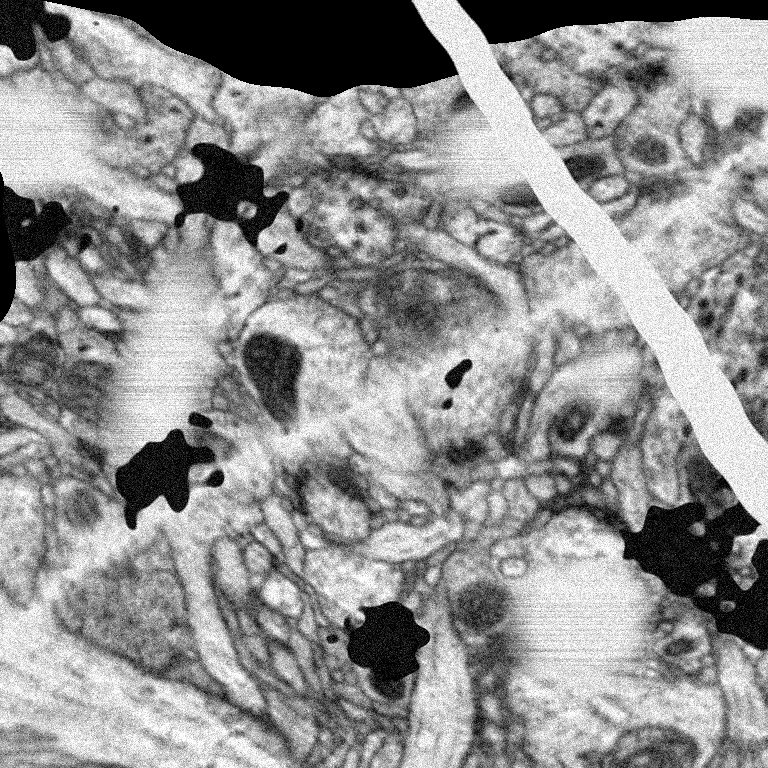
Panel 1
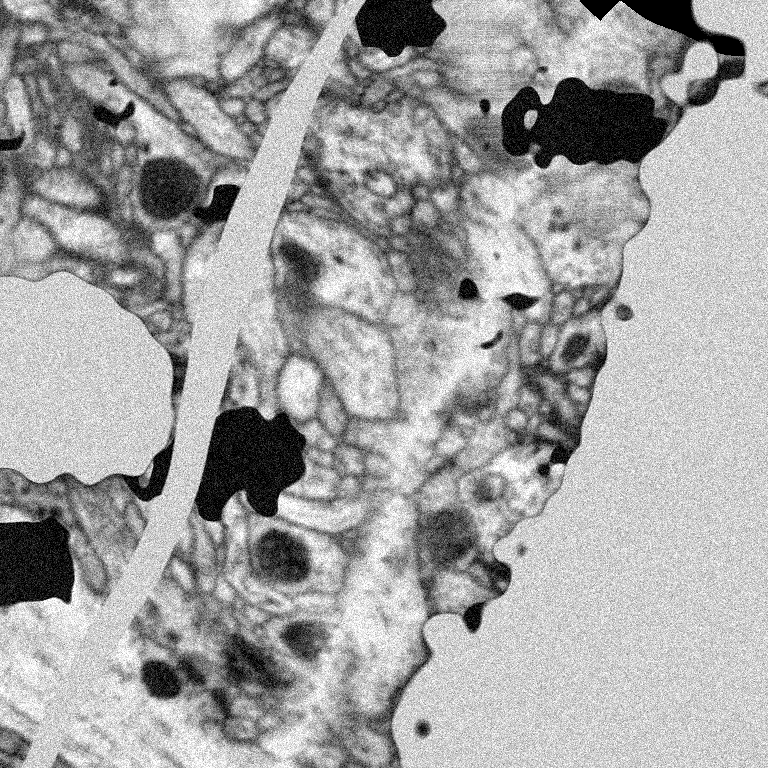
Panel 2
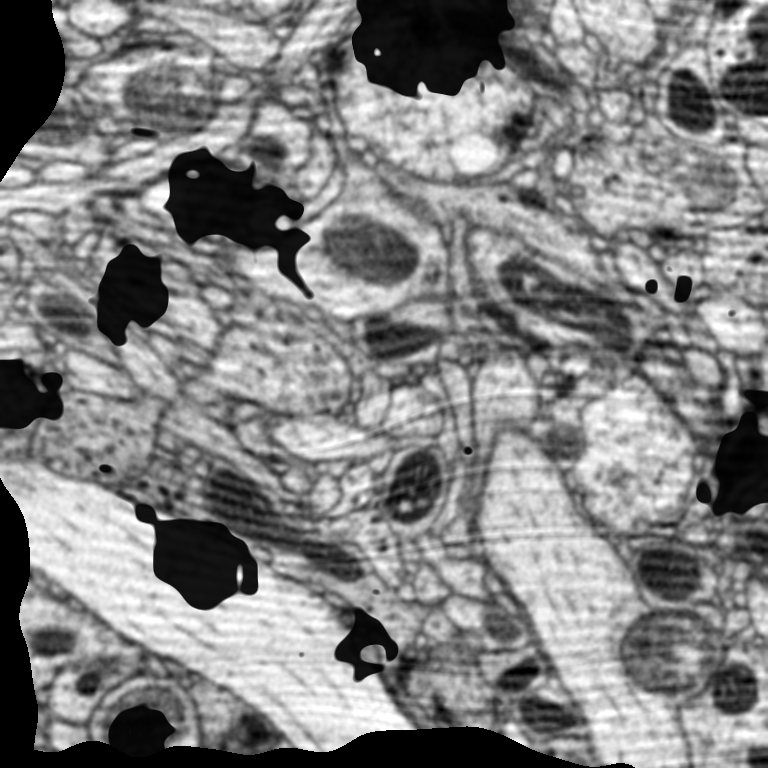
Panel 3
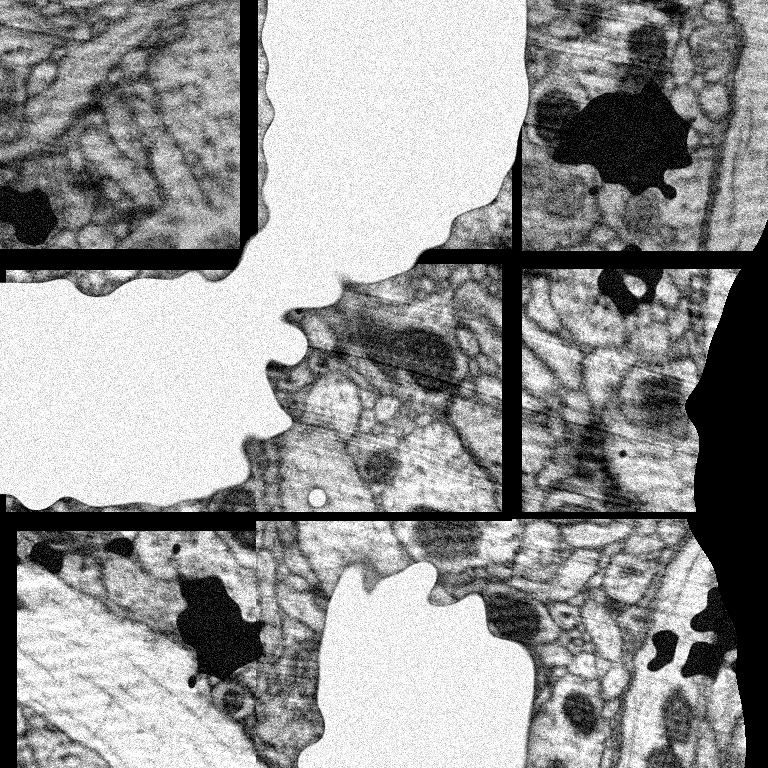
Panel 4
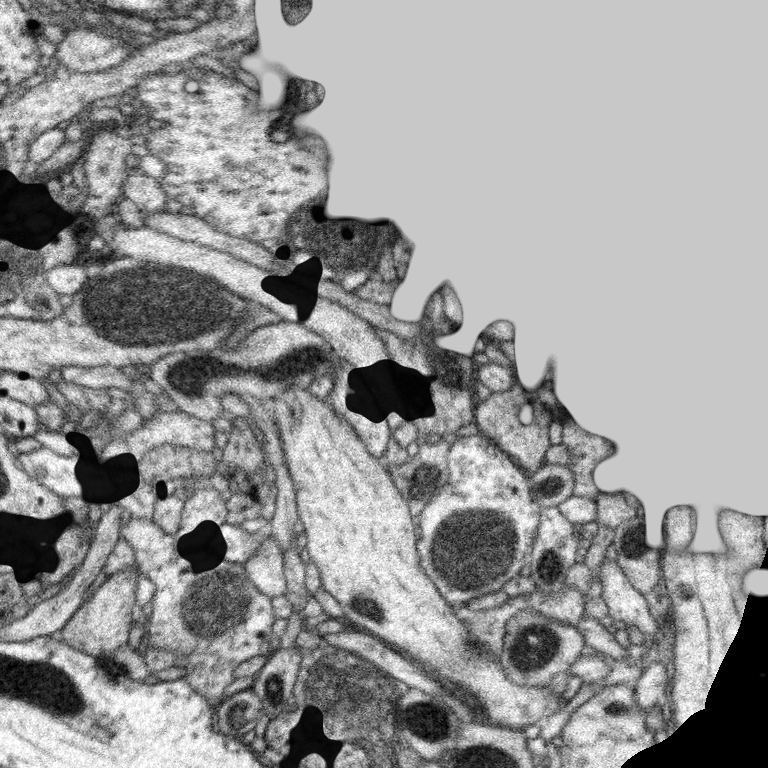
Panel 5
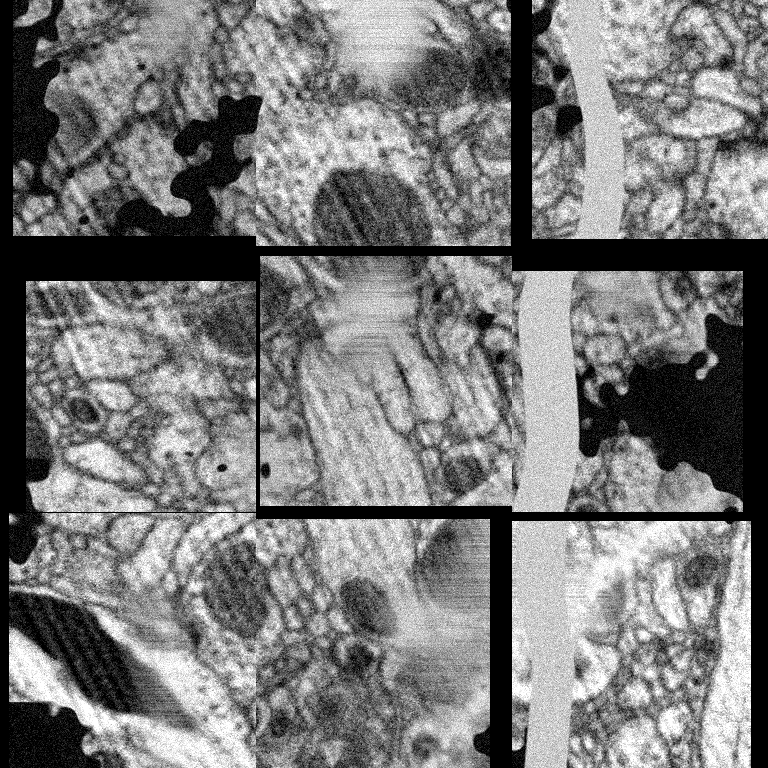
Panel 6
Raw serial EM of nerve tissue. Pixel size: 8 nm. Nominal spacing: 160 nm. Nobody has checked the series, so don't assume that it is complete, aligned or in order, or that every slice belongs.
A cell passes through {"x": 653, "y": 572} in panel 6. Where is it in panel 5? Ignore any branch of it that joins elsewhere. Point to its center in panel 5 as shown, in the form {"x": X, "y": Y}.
{"x": 623, "y": 603}

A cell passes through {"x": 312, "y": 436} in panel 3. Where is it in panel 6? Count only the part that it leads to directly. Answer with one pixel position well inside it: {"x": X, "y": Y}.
{"x": 94, "y": 456}

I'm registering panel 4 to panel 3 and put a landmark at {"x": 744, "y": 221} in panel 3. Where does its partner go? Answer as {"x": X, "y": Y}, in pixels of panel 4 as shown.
{"x": 598, "y": 239}

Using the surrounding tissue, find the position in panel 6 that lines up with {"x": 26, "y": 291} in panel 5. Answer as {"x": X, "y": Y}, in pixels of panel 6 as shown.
{"x": 160, "y": 294}

